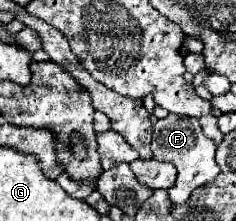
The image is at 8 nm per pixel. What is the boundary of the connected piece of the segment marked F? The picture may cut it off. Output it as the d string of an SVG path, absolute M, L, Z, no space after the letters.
M168 115L164 119L160 119L154 125L154 139L152 139L152 153L156 159L162 161L170 161L176 165L178 169L178 179L176 185L172 189L168 189L170 201L174 205L184 205L190 197L190 193L200 187L210 183L218 173L220 167L216 165L214 153L216 153L216 145L212 143L212 139L208 139L202 133L200 121L196 121L194 117L176 117L176 115Z

